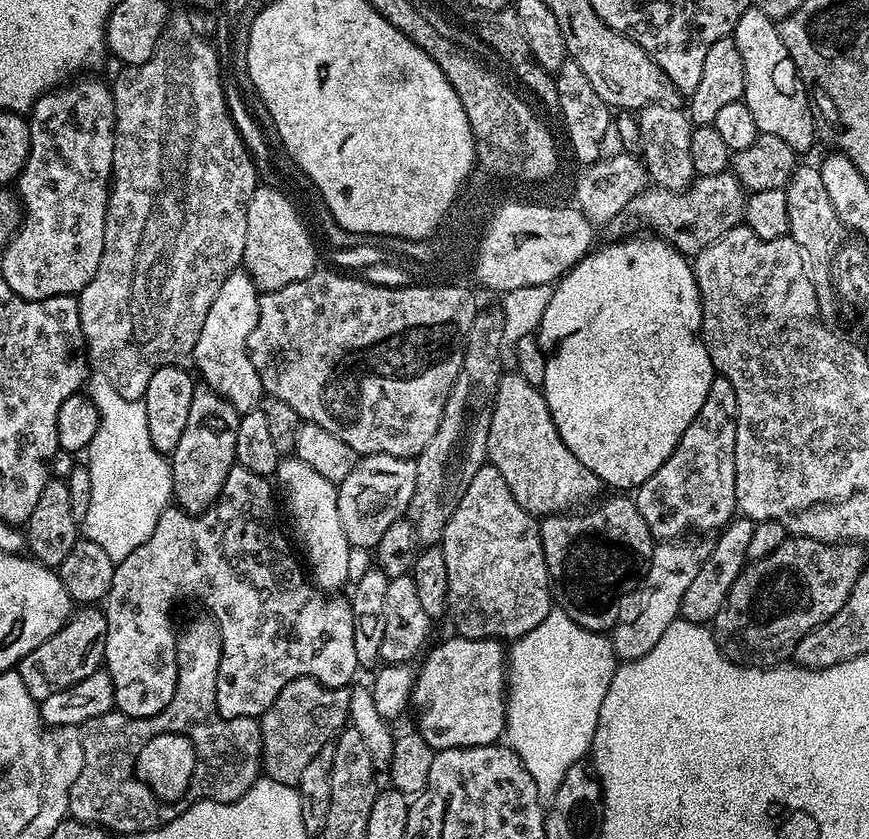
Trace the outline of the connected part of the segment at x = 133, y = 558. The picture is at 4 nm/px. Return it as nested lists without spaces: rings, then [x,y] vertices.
[[[234,466],[230,470],[230,474],[226,474],[226,482],[222,486],[220,497],[205,512],[193,514],[184,511],[179,506],[165,508],[164,513],[158,518],[158,526],[154,526],[154,534],[150,534],[150,538],[146,542],[142,542],[142,546],[138,546],[138,550],[134,550],[134,554],[126,554],[126,558],[117,563],[114,570],[114,582],[110,582],[110,590],[102,604],[104,617],[108,623],[103,667],[110,674],[114,686],[115,711],[122,713],[126,718],[141,720],[161,712],[174,698],[177,669],[177,633],[174,628],[172,632],[172,616],[168,611],[171,610],[172,599],[175,598],[180,588],[197,592],[204,599],[205,606],[209,608],[207,611],[210,613],[211,619],[220,625],[220,655],[218,657],[220,669],[215,669],[214,672],[216,678],[214,703],[220,715],[225,716],[226,719],[242,718],[243,716],[259,718],[263,716],[264,711],[274,702],[274,698],[278,698],[282,686],[286,686],[291,680],[297,680],[303,676],[310,676],[313,680],[316,680],[319,684],[325,684],[328,688],[348,688],[353,683],[351,680],[355,678],[356,672],[358,673],[358,658],[354,654],[354,614],[352,613],[349,597],[344,594],[325,594],[306,575],[285,529],[283,532],[280,529],[279,522],[276,521],[276,500],[272,497],[271,487],[273,488],[273,485],[265,477],[254,474],[245,468]]]

